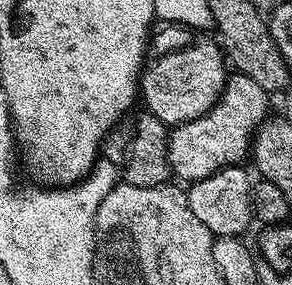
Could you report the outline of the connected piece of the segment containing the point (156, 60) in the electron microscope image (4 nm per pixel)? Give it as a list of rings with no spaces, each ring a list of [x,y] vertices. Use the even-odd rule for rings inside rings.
[[[163,26],[160,29],[150,37],[139,77],[142,107],[168,126],[193,122],[218,102],[223,87],[227,85],[228,61],[222,47],[214,39],[206,40],[203,37],[206,35],[196,34],[182,26]]]

